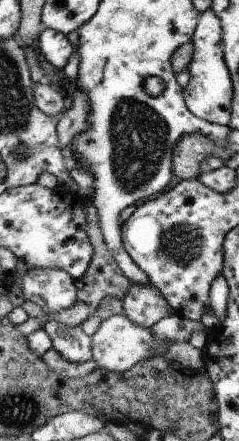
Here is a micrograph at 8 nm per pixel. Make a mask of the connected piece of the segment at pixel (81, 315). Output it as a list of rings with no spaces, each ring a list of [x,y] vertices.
[[[90,204],[86,207],[86,219],[87,219],[87,237],[89,237],[89,243],[93,245],[93,257],[87,271],[81,275],[80,279],[75,280],[77,287],[77,301],[73,307],[65,309],[65,311],[59,311],[53,315],[45,315],[41,317],[41,323],[44,325],[47,321],[59,321],[67,327],[81,326],[82,330],[89,336],[93,336],[97,329],[99,329],[103,320],[99,319],[97,311],[102,300],[105,297],[117,297],[117,299],[123,300],[123,297],[127,295],[129,291],[130,280],[125,277],[123,271],[117,266],[113,255],[107,249],[101,229],[99,226],[99,217],[97,215],[97,209]]]

